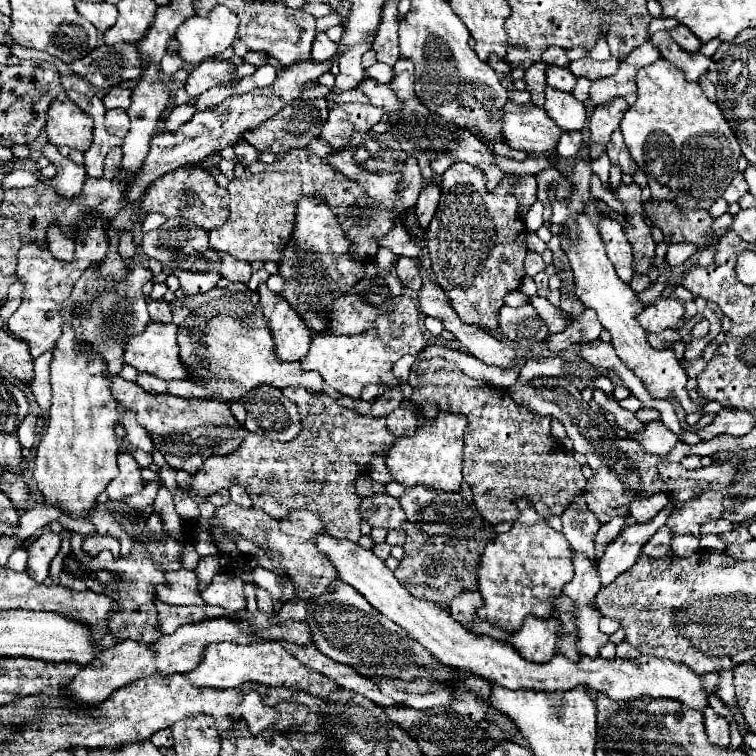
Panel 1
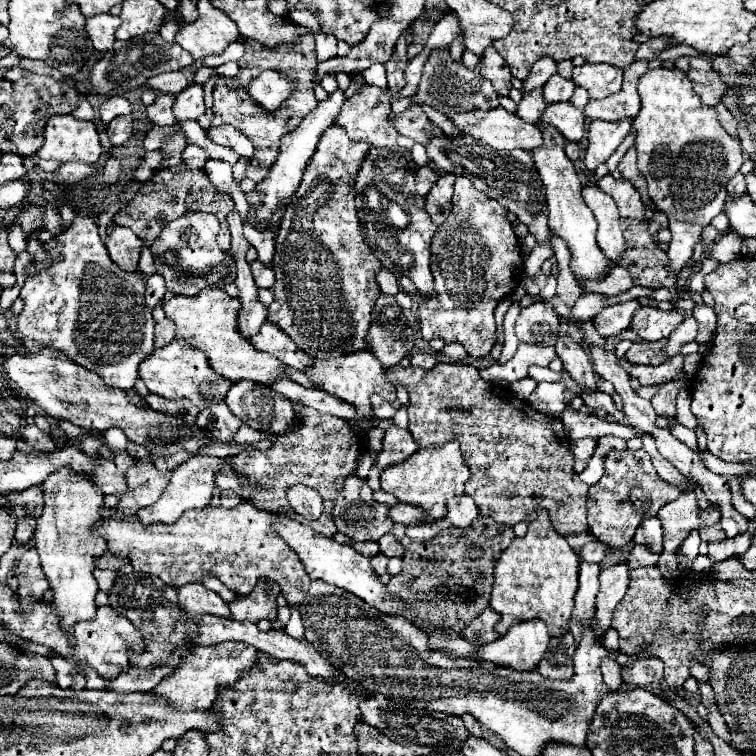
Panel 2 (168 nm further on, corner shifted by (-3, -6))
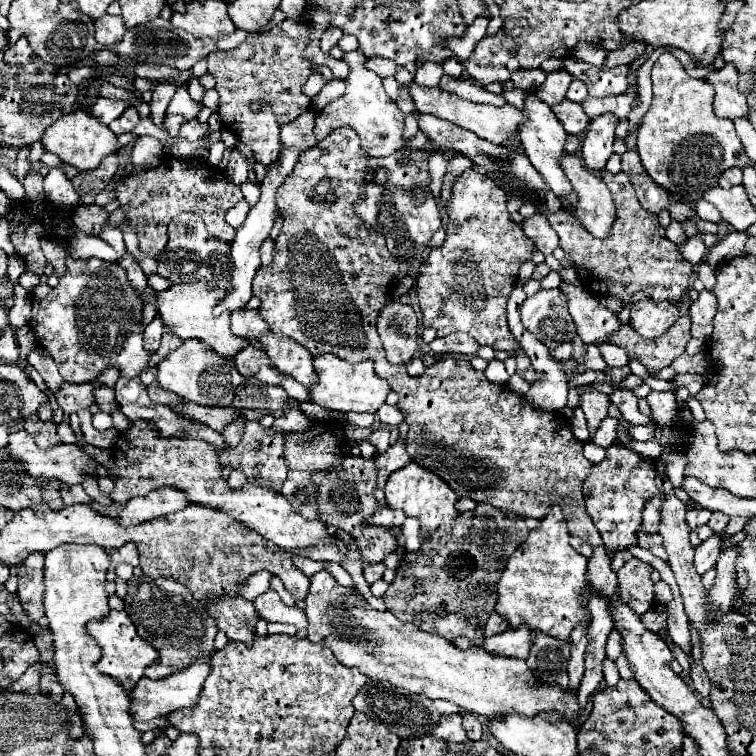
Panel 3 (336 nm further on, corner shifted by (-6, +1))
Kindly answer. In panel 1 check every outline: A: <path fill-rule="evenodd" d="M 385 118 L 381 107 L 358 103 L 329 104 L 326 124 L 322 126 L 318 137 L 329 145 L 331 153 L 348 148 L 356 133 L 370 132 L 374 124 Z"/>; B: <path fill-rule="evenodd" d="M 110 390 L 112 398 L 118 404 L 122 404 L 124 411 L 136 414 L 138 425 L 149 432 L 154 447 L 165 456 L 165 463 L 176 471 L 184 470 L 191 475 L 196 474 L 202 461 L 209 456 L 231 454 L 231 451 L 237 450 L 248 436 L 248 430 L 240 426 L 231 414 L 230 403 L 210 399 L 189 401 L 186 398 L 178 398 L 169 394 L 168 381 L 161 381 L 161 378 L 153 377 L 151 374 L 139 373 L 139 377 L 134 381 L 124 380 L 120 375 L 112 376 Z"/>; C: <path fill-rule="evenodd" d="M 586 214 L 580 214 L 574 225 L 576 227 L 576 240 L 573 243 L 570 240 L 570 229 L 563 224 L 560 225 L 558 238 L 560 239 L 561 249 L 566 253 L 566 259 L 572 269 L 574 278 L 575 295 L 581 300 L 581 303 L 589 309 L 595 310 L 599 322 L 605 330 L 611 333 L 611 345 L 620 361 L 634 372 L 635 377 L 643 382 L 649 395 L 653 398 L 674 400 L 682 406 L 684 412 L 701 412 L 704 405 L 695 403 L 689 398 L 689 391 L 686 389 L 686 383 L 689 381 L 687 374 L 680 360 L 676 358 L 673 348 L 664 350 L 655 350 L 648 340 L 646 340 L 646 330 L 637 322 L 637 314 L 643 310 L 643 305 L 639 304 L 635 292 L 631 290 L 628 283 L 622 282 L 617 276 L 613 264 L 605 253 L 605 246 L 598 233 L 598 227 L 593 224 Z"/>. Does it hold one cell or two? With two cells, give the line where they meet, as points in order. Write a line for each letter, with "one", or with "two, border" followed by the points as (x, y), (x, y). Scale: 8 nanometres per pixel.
A: one
B: two, border (134, 381), (150, 393), (168, 394)
C: one

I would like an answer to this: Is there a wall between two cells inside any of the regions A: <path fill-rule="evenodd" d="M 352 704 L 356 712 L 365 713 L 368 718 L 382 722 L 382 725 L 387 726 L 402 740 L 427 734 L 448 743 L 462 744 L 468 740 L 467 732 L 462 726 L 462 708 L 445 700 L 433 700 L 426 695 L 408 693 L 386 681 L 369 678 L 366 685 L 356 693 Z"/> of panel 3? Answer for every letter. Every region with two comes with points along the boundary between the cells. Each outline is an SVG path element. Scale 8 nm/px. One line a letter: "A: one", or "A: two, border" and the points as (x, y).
A: two, border (461, 714), (444, 715), (434, 725), (430, 733)

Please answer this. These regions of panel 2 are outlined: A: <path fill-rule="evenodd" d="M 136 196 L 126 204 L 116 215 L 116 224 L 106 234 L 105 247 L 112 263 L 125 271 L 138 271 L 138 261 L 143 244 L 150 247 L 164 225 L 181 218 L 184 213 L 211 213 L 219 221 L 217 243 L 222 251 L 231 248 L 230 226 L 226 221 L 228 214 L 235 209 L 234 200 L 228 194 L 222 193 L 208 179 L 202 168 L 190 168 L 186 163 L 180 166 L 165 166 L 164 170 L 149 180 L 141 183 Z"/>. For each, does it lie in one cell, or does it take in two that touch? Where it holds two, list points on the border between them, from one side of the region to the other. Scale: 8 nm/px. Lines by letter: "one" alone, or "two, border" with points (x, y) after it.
A: two, border (116, 222), (128, 227), (144, 243)

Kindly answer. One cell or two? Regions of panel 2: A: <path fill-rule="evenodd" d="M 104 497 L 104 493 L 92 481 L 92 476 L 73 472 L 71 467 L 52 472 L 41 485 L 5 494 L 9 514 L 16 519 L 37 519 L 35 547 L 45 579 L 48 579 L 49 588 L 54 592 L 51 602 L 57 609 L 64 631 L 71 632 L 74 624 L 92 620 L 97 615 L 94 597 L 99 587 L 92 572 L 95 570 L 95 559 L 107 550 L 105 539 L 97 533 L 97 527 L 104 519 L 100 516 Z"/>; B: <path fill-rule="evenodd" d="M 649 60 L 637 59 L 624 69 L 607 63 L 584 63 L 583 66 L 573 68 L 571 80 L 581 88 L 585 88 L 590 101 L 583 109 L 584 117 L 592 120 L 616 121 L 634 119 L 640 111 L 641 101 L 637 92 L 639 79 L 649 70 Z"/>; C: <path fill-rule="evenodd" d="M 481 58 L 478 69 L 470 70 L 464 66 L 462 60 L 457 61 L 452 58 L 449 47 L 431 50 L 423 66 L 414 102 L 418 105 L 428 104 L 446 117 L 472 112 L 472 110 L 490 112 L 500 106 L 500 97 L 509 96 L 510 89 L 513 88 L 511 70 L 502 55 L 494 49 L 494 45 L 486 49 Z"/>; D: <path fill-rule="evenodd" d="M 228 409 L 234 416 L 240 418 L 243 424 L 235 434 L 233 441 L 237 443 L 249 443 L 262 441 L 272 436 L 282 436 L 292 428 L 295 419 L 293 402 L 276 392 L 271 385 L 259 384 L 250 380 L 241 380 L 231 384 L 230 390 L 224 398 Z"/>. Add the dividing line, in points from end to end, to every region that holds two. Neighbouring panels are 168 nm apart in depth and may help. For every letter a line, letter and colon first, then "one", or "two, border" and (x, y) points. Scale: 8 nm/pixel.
A: two, border (41, 485), (43, 505), (37, 518)
B: two, border (623, 69), (619, 90), (605, 97), (590, 99)
C: two, border (478, 69), (478, 73), (491, 83), (500, 96)
D: two, border (243, 423), (245, 422), (252, 428), (266, 432), (269, 435)

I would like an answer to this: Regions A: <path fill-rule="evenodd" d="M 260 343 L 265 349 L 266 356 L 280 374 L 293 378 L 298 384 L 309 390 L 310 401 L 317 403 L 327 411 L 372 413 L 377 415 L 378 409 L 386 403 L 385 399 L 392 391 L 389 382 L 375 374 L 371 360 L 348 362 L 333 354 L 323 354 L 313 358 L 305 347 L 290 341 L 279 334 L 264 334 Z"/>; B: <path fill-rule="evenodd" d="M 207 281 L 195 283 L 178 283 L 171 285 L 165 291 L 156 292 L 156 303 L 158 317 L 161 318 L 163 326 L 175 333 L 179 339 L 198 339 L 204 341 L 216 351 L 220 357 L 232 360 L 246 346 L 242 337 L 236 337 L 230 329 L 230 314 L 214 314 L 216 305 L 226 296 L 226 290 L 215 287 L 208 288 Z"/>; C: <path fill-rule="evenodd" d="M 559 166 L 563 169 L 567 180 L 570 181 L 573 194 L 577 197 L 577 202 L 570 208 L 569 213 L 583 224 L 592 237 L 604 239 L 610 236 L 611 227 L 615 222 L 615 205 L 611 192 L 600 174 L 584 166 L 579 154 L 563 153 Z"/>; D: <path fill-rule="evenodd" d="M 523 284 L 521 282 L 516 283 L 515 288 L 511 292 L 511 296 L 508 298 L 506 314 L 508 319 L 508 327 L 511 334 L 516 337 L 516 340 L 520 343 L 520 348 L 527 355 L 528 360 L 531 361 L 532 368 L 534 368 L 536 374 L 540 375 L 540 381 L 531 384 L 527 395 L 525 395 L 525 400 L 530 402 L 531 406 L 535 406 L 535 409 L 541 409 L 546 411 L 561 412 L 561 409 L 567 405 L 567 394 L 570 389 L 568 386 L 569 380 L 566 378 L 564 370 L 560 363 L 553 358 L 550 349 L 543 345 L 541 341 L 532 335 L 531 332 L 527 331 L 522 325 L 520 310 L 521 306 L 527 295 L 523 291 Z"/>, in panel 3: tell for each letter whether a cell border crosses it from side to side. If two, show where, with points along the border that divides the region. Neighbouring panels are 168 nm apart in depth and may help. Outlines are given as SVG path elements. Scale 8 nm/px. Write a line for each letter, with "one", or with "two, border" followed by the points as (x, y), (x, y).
A: two, border (313, 358), (312, 366), (317, 380), (310, 390)
B: one
C: one
D: one

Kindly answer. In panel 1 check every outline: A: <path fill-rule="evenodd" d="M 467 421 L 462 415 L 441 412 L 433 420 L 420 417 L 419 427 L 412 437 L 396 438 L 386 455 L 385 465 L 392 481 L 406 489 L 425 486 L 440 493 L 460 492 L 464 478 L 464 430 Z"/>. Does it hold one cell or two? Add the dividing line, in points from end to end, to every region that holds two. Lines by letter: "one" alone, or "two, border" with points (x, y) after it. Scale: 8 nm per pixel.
A: one

